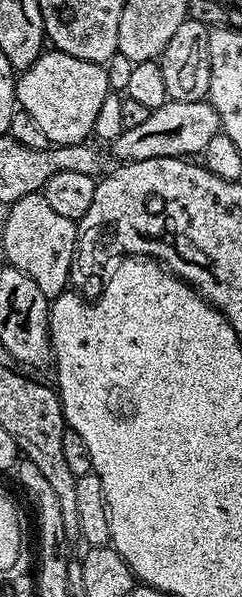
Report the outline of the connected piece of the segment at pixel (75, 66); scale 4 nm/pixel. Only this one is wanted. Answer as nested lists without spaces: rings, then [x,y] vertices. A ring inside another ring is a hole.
[[[53,49],[43,50],[41,57],[17,76],[16,86],[18,88],[17,106],[26,111],[28,117],[36,121],[36,125],[40,125],[40,133],[48,137],[51,145],[59,147],[84,143],[93,136],[96,116],[100,114],[100,105],[104,105],[104,97],[112,93],[108,73],[103,64],[84,61],[80,57],[72,57],[68,53]]]

